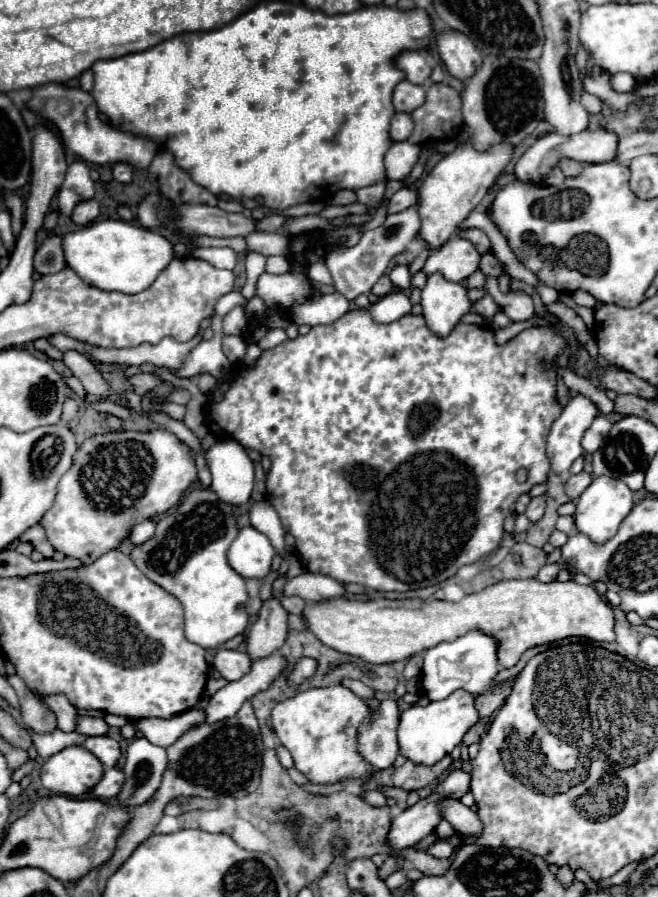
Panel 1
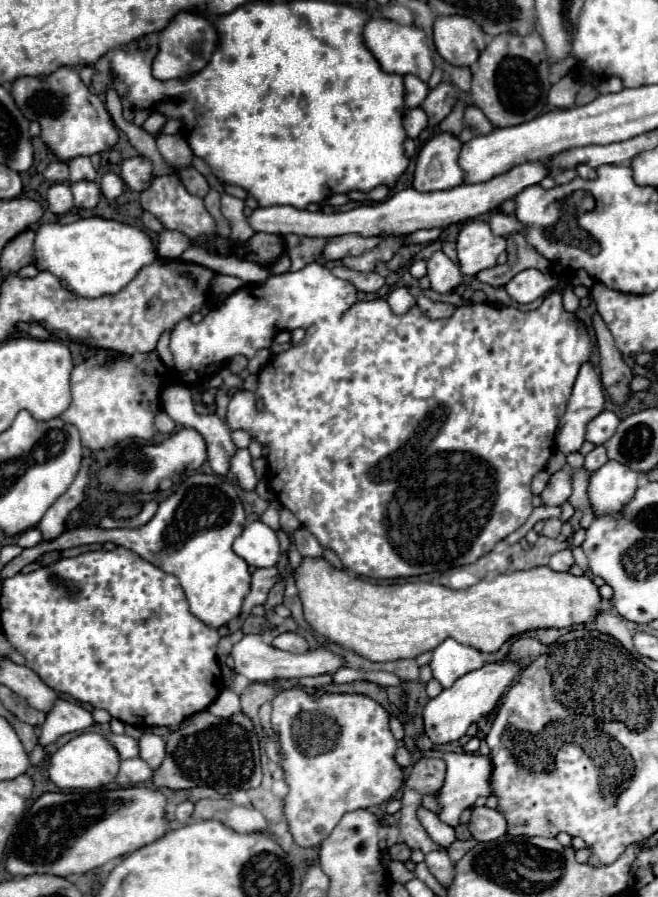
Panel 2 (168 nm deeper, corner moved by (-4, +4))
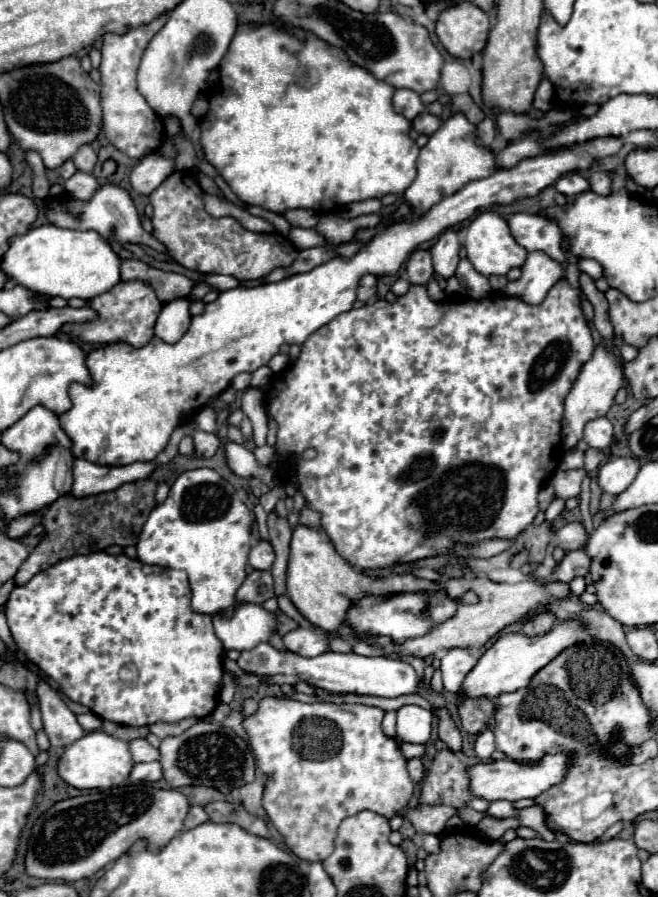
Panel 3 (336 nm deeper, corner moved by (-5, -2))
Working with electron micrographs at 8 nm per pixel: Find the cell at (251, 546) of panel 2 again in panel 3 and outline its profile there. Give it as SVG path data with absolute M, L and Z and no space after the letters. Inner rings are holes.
M259 541L249 551L249 565L253 569L265 569L265 571L269 571L273 567L273 561L275 561L275 553L273 553L273 547L267 541Z

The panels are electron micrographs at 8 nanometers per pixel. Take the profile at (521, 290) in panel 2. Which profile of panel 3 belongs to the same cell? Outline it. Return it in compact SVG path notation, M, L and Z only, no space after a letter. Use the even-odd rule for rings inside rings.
M531 251L525 265L521 267L521 277L511 281L503 293L523 299L525 303L537 305L545 299L547 291L563 277L565 269L555 259L549 259L543 251Z

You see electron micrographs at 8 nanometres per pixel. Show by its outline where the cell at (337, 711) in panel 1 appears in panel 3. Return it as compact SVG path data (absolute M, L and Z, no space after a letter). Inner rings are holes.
M263 697L253 715L243 719L243 729L249 737L249 745L255 753L257 767L269 777L263 791L263 809L267 817L283 835L289 849L305 861L325 861L335 847L339 823L359 811L373 811L387 819L401 815L411 819L417 833L439 835L445 831L445 823L457 811L453 807L407 807L413 795L413 781L407 773L407 759L399 745L385 737L381 731L385 711L367 705L349 703L299 703L291 699Z

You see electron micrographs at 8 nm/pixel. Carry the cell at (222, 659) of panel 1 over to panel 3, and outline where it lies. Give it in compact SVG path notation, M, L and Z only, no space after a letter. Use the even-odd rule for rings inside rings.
M259 643L251 651L241 651L241 657L237 659L237 665L261 677L265 681L267 677L277 683L289 683L295 685L297 681L305 681L313 687L321 687L329 693L357 693L357 695L377 695L377 697L401 697L401 695L413 695L419 691L419 677L415 669L401 661L401 659L391 659L391 657L363 657L363 655L343 655L343 653L333 653L327 651L317 657L301 657L295 653L281 653L273 649L269 643Z

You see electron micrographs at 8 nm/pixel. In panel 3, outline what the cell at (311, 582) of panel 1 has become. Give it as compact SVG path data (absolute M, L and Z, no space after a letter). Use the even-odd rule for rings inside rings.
M251 571L241 587L237 589L237 601L249 601L249 603L263 603L271 597L275 597L273 591L273 577L269 571Z

